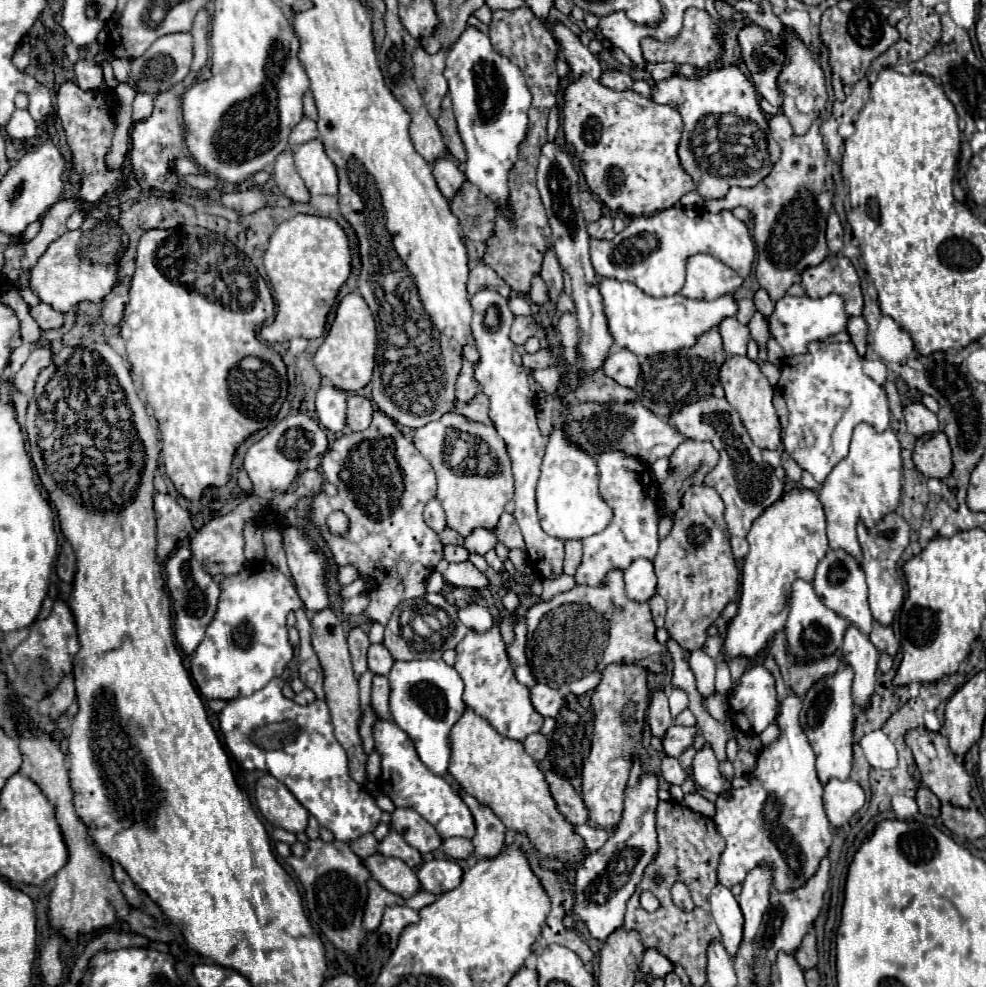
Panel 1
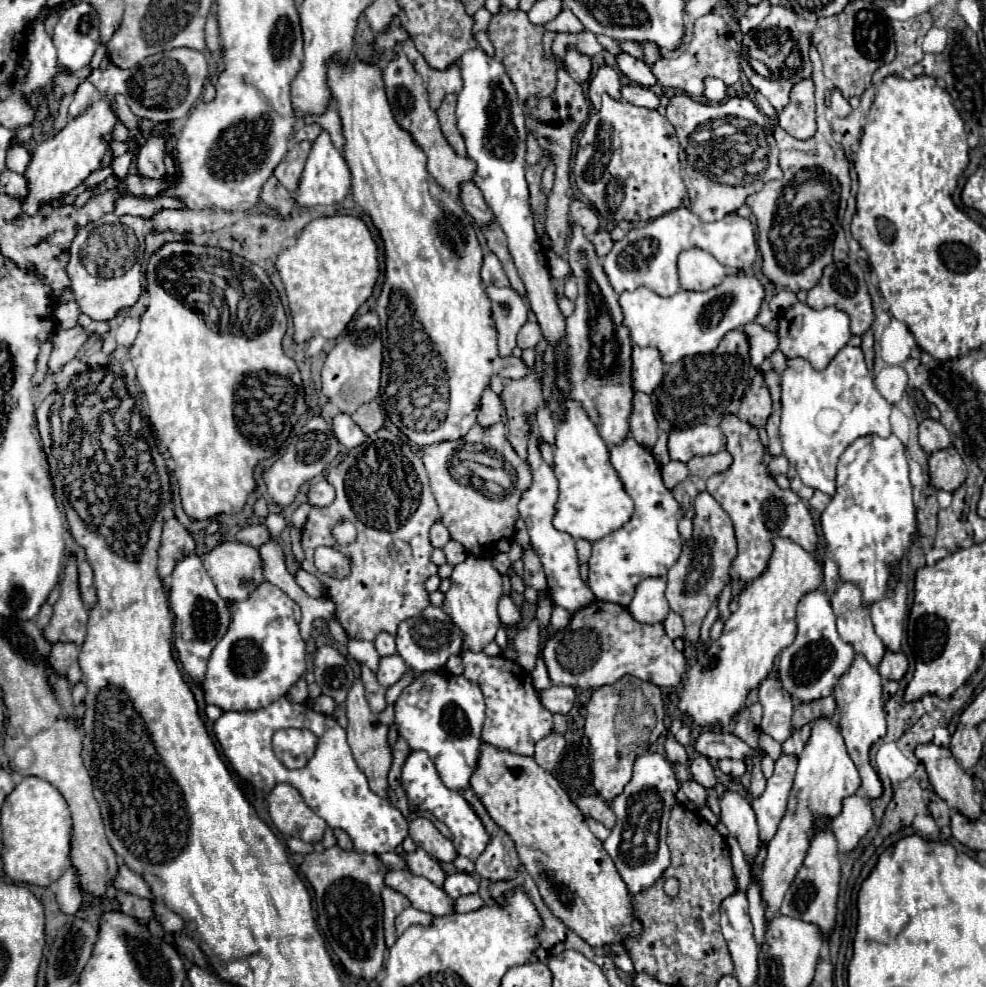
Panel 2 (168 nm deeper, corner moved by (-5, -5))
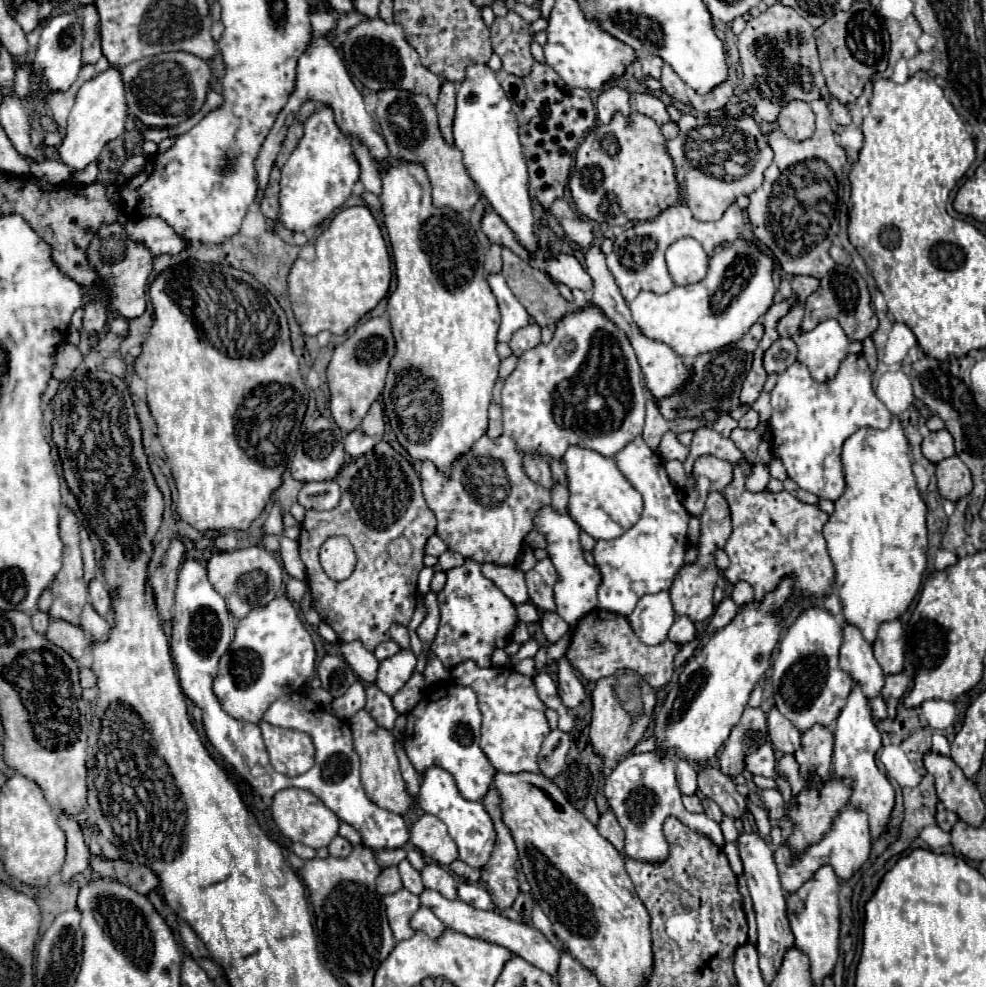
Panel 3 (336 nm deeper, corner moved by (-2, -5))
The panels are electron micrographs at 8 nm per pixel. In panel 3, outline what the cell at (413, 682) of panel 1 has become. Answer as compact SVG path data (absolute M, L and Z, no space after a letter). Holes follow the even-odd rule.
M449 683L447 695L437 697L433 691L433 699L425 695L407 713L403 745L405 745L407 757L411 759L413 767L419 773L423 773L431 765L437 765L455 777L459 793L465 799L481 801L483 795L489 791L495 771L489 759L481 753L479 729L481 729L481 711L479 711L475 691L459 683Z

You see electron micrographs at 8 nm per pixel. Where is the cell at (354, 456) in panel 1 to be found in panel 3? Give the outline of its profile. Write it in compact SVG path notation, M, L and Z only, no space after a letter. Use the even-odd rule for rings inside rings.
M379 441L369 453L349 461L343 465L335 481L341 485L341 501L331 511L307 511L305 519L301 523L301 537L299 537L299 553L307 567L307 579L313 595L313 607L317 609L319 617L333 627L333 631L339 635L341 641L355 641L359 639L369 651L375 651L375 647L383 641L389 641L389 627L391 623L409 625L413 611L415 611L415 595L417 595L417 575L423 569L423 555L425 555L425 543L435 533L435 517L433 511L427 507L423 493L421 493L421 479L413 465L397 453L387 441ZM343 535L351 541L357 565L349 579L345 581L333 581L325 575L325 571L319 565L319 547L327 537ZM399 539L407 539L411 545L409 557L397 557L395 545Z

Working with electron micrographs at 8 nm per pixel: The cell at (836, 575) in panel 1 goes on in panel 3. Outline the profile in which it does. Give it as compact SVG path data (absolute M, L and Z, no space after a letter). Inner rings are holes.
M851 623L843 625L839 665L853 677L853 681L857 681L865 689L865 695L869 699L879 695L885 673L873 655L873 645L867 643L861 631Z

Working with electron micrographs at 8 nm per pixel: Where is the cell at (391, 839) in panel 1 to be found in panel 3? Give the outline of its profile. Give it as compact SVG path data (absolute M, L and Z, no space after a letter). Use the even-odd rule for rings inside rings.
M427 863L421 869L421 879L423 879L425 887L439 891L443 897L449 897L449 899L457 897L457 889L455 889L457 883L455 883L455 879L441 865Z

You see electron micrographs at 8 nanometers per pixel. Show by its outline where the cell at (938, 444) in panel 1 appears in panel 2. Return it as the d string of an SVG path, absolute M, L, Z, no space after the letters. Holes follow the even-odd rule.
M954 447L932 453L928 459L928 465L930 465L932 485L948 493L954 493L968 475L964 461Z

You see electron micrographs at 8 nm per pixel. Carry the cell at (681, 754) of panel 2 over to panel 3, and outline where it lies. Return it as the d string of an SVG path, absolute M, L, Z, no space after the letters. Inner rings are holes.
M679 759L677 765L675 765L675 775L677 775L677 783L679 783L679 789L687 795L695 793L697 791L697 771L685 761L685 759Z

